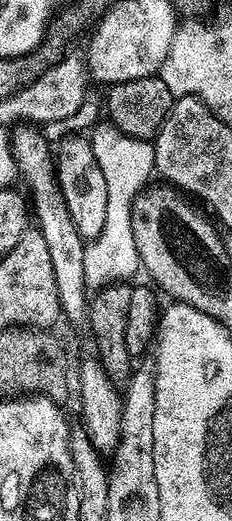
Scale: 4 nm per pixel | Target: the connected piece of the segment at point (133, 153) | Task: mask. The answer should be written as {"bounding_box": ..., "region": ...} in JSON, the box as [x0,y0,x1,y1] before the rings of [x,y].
{"bounding_box":[84,120,155,290],"region":[[[109,120],[99,123],[90,135],[94,157],[105,177],[108,201],[105,224],[97,239],[84,247],[85,280],[89,290],[98,290],[109,283],[130,279],[140,269],[139,255],[133,237],[132,204],[154,175],[155,145],[152,141],[127,135]]]}

